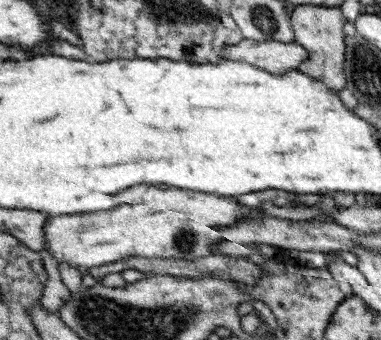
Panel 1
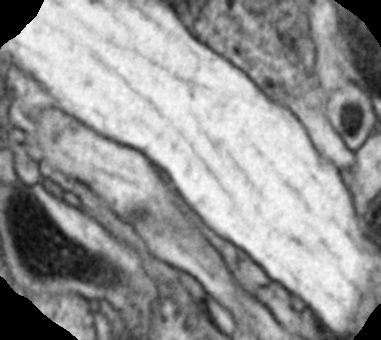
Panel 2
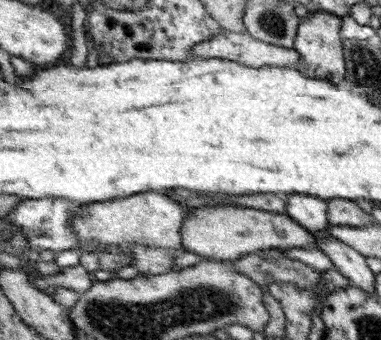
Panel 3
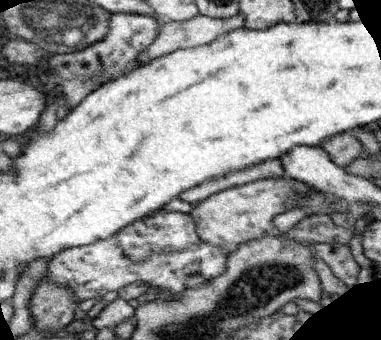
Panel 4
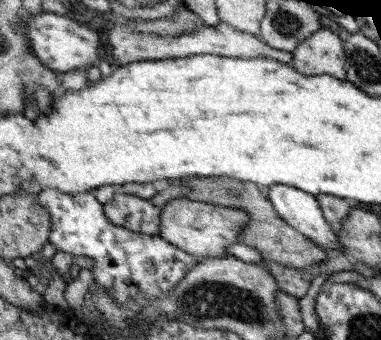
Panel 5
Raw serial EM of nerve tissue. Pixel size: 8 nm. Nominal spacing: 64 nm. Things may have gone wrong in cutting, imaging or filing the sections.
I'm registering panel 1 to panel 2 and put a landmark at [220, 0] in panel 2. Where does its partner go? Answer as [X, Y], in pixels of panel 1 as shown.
[90, 15]

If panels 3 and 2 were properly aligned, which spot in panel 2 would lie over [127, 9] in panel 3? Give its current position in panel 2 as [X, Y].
[251, 14]

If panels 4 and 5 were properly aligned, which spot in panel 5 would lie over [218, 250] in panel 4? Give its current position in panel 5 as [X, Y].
[179, 255]

